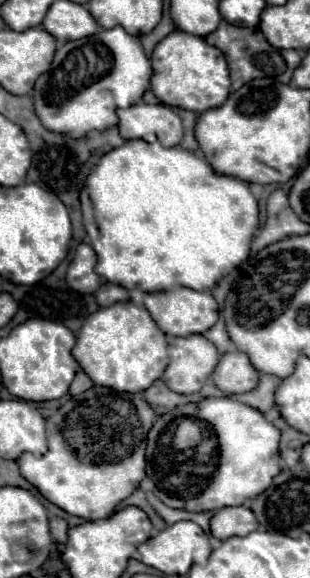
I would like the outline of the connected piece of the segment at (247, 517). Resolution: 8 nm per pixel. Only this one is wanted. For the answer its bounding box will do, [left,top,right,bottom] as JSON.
[210,506,258,540]

